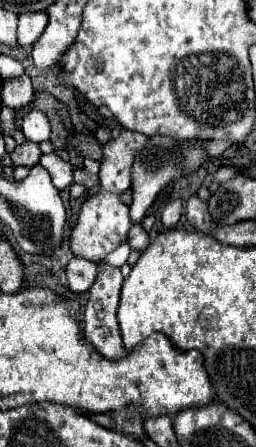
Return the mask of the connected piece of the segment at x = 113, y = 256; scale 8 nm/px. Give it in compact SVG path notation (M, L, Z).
M124 242L111 253L109 253L105 257L104 262L113 267L121 267L127 263L131 250L130 245L127 242Z

